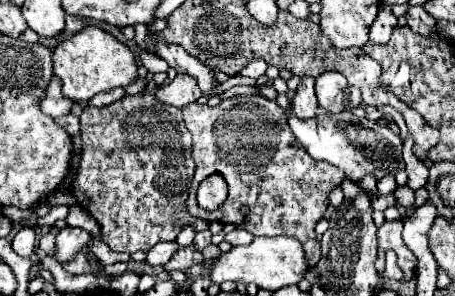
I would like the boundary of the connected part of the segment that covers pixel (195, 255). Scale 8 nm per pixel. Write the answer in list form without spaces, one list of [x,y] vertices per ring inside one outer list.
[[[190,244],[190,246],[180,246],[178,250],[176,250],[176,254],[172,256],[172,260],[164,266],[168,272],[170,270],[182,270],[182,272],[186,272],[194,262],[200,262],[202,260],[202,254],[198,252],[198,250],[194,250],[194,244]]]

